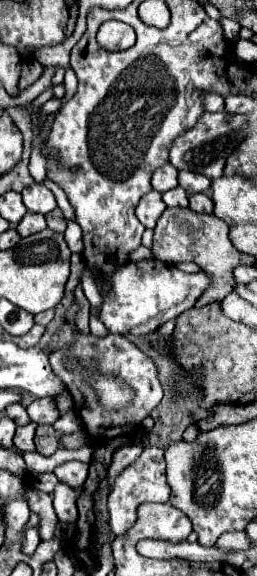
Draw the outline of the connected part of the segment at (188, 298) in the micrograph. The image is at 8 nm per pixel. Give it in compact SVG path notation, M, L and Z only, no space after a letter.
M157 259L127 263L121 271L111 277L111 293L103 297L101 319L111 333L121 335L147 335L157 331L165 321L191 309L201 293L211 285L207 273L185 273L173 265L161 263Z

